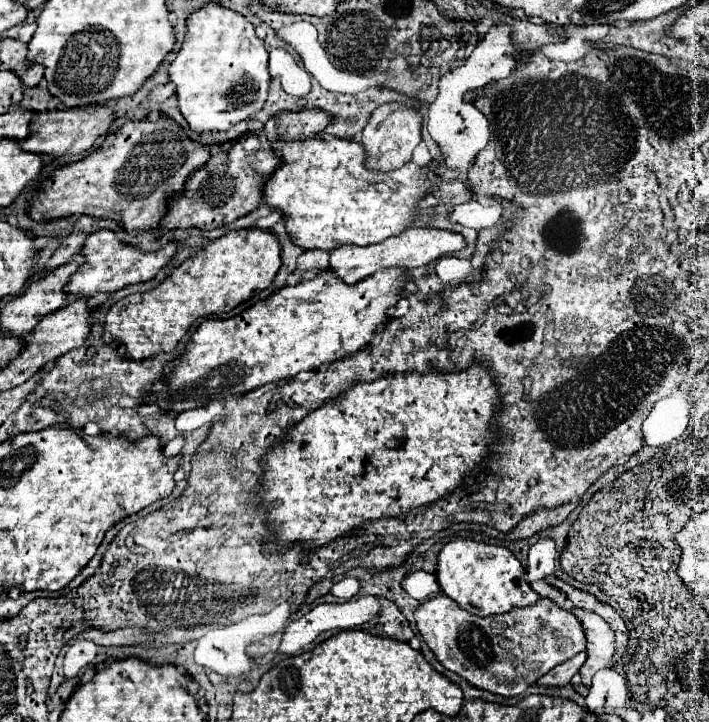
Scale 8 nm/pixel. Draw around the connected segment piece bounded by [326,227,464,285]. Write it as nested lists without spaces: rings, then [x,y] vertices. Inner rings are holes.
[[[410,227],[404,233],[396,237],[388,237],[386,241],[380,241],[376,245],[366,245],[366,247],[356,247],[356,245],[344,245],[340,249],[334,249],[330,253],[330,263],[326,269],[332,269],[338,279],[342,279],[348,285],[354,285],[370,275],[374,275],[378,269],[390,269],[390,267],[400,267],[400,269],[414,269],[428,265],[442,257],[444,253],[454,253],[464,247],[464,237],[458,233],[442,231],[442,229],[422,229],[422,227]]]

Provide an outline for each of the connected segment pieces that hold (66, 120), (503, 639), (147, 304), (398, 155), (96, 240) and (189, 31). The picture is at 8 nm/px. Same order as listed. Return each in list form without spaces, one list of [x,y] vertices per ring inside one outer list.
[[[96,105],[88,109],[66,109],[66,111],[52,111],[52,113],[38,113],[30,121],[30,135],[20,141],[18,145],[28,153],[38,155],[66,155],[66,153],[84,153],[88,151],[100,135],[106,135],[110,125],[114,123],[112,109],[106,105]]]
[[[438,595],[424,601],[414,617],[422,639],[448,671],[458,673],[478,689],[506,699],[522,695],[540,675],[586,649],[580,621],[550,599],[538,599],[526,609],[512,609],[504,615],[482,619],[460,609],[450,597]]]
[[[228,231],[200,247],[156,289],[128,295],[112,305],[106,315],[102,339],[108,345],[124,345],[126,355],[134,361],[154,357],[156,353],[170,353],[196,319],[228,313],[240,303],[250,301],[258,291],[272,285],[278,269],[280,245],[270,231]]]
[[[386,103],[380,105],[374,113],[372,119],[368,121],[368,125],[362,131],[360,143],[366,149],[366,167],[372,171],[394,171],[400,169],[402,165],[406,165],[412,159],[412,151],[414,147],[422,141],[420,135],[420,127],[422,127],[422,115],[410,107],[404,107],[400,103]]]
[[[100,229],[92,235],[88,235],[88,239],[84,241],[82,249],[80,249],[84,263],[78,267],[78,271],[70,277],[68,285],[64,287],[64,293],[68,295],[76,295],[76,297],[84,297],[84,299],[92,299],[98,293],[114,293],[124,289],[126,285],[132,283],[142,283],[142,281],[150,281],[154,279],[154,275],[172,259],[172,255],[176,253],[176,243],[168,243],[164,249],[154,251],[154,253],[142,253],[136,247],[124,245],[116,239],[116,233]]]
[[[210,3],[188,17],[182,49],[178,51],[174,63],[168,67],[168,75],[176,87],[178,109],[188,121],[190,129],[198,135],[208,131],[228,131],[232,125],[254,117],[264,107],[270,85],[268,53],[262,41],[256,37],[254,25],[248,23],[240,13],[216,3]]]

